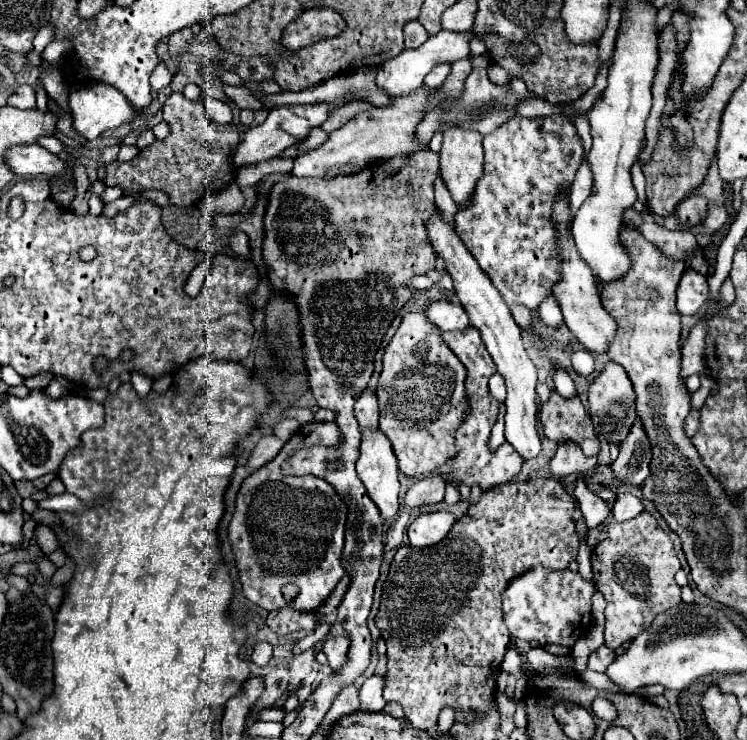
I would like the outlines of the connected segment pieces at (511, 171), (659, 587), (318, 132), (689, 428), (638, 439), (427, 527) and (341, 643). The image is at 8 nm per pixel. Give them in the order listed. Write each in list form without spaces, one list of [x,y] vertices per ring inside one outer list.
[[[516,115],[484,137],[484,175],[476,185],[472,203],[468,207],[460,207],[456,213],[456,233],[474,255],[480,269],[502,293],[508,307],[524,305],[528,309],[538,309],[538,305],[550,295],[552,285],[558,281],[560,259],[554,225],[550,221],[552,201],[556,199],[556,193],[570,189],[582,157],[582,139],[576,133],[576,127],[562,115],[544,119],[526,119]]]
[[[640,513],[624,523],[606,517],[604,523],[608,525],[608,537],[594,547],[590,559],[596,587],[608,603],[604,641],[606,647],[616,649],[640,635],[658,613],[680,603],[680,587],[676,585],[674,575],[682,567],[672,539],[660,529],[650,513]]]
[[[314,127],[305,141],[300,144],[298,149],[299,156],[322,145],[322,143],[324,143],[327,139],[328,134],[325,131],[323,131],[320,127]]]
[[[692,410],[685,420],[684,430],[688,437],[693,437],[700,424],[700,410]]]
[[[636,417],[632,431],[620,443],[620,455],[612,463],[612,473],[616,479],[630,479],[630,485],[640,487],[650,473],[650,459],[652,459],[650,441],[648,435],[644,433],[644,427],[640,425],[640,419]]]
[[[434,511],[416,517],[408,527],[408,539],[414,547],[428,547],[440,543],[452,525],[456,523],[456,515],[450,511]]]
[[[328,637],[324,639],[322,643],[322,651],[326,653],[328,657],[328,665],[332,667],[332,671],[340,669],[348,657],[348,645],[350,645],[350,639],[348,637]]]

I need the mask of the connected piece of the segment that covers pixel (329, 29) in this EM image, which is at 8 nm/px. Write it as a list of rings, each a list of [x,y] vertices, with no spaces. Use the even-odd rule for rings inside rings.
[[[308,9],[296,17],[286,29],[282,45],[296,51],[322,39],[338,37],[346,29],[344,17],[334,9]]]

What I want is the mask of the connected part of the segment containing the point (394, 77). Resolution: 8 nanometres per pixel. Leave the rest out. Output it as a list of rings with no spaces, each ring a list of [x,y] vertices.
[[[442,29],[438,35],[432,35],[420,49],[406,49],[398,57],[394,57],[394,59],[386,61],[384,65],[380,65],[378,75],[376,75],[376,83],[382,89],[386,89],[388,95],[408,95],[408,93],[416,91],[422,85],[424,77],[430,73],[430,69],[434,65],[454,63],[458,59],[468,57],[472,37],[474,37],[472,31],[446,31],[446,29]]]

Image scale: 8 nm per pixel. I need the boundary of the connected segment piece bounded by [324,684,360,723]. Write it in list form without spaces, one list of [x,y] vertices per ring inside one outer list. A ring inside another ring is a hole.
[[[350,684],[342,689],[338,697],[334,699],[334,703],[332,703],[332,707],[324,719],[330,719],[330,723],[334,723],[338,717],[349,715],[359,709],[359,691],[353,684]]]

